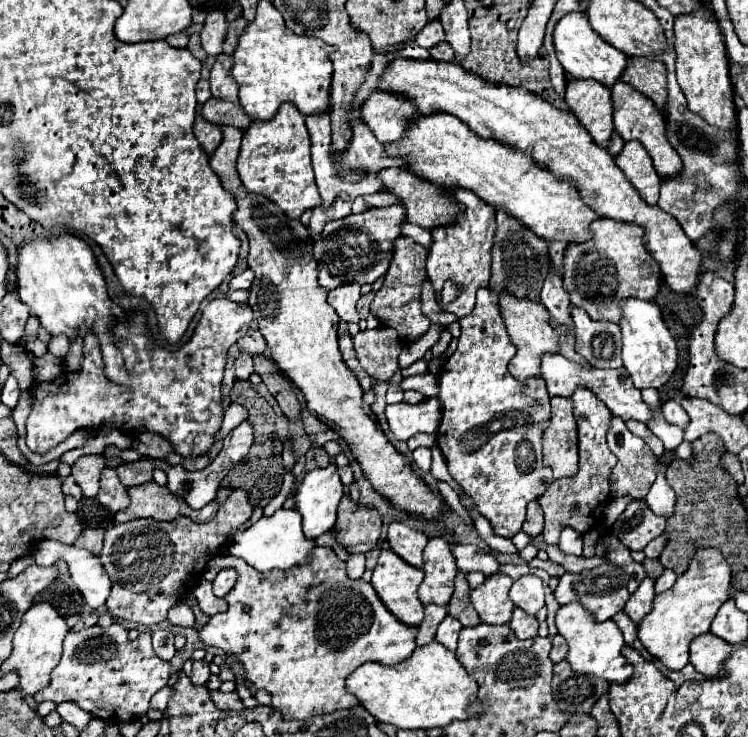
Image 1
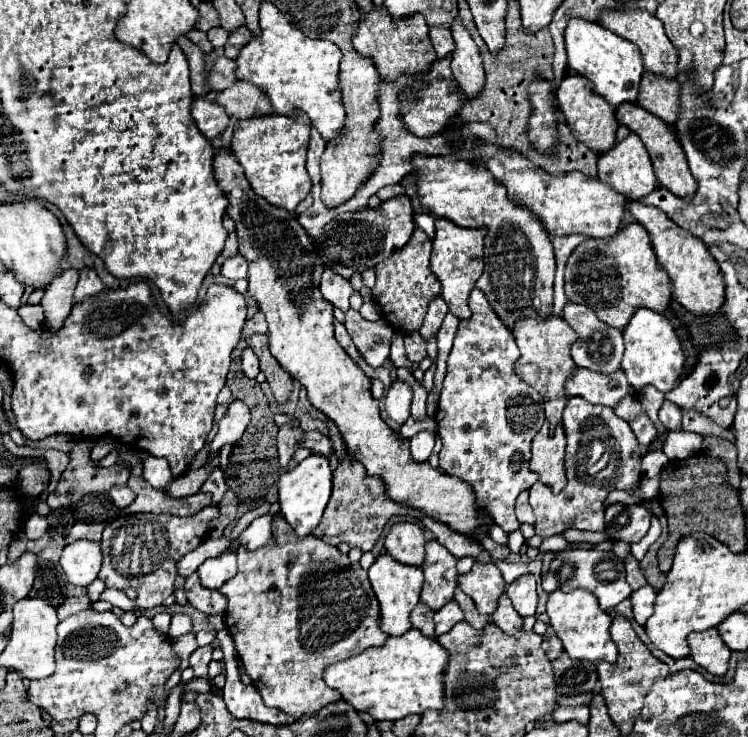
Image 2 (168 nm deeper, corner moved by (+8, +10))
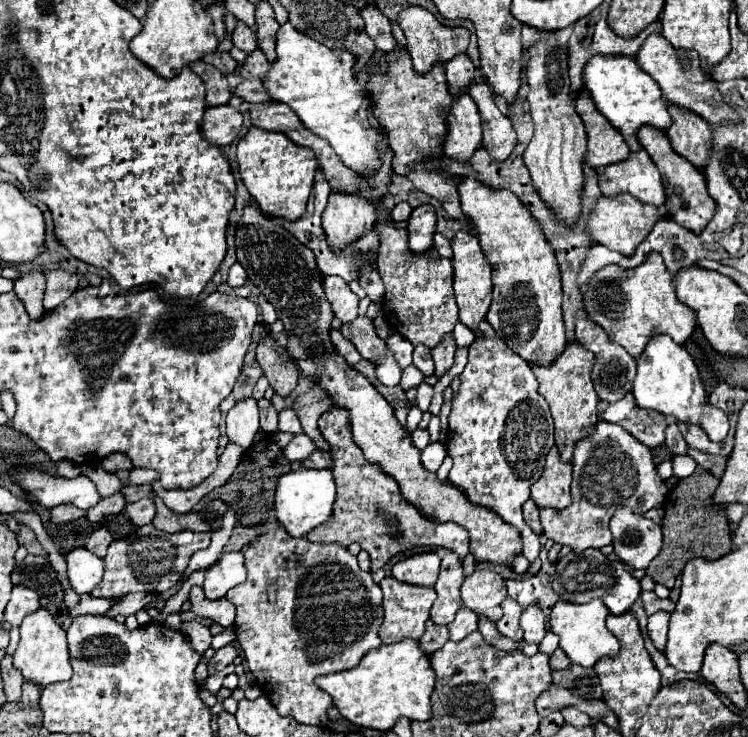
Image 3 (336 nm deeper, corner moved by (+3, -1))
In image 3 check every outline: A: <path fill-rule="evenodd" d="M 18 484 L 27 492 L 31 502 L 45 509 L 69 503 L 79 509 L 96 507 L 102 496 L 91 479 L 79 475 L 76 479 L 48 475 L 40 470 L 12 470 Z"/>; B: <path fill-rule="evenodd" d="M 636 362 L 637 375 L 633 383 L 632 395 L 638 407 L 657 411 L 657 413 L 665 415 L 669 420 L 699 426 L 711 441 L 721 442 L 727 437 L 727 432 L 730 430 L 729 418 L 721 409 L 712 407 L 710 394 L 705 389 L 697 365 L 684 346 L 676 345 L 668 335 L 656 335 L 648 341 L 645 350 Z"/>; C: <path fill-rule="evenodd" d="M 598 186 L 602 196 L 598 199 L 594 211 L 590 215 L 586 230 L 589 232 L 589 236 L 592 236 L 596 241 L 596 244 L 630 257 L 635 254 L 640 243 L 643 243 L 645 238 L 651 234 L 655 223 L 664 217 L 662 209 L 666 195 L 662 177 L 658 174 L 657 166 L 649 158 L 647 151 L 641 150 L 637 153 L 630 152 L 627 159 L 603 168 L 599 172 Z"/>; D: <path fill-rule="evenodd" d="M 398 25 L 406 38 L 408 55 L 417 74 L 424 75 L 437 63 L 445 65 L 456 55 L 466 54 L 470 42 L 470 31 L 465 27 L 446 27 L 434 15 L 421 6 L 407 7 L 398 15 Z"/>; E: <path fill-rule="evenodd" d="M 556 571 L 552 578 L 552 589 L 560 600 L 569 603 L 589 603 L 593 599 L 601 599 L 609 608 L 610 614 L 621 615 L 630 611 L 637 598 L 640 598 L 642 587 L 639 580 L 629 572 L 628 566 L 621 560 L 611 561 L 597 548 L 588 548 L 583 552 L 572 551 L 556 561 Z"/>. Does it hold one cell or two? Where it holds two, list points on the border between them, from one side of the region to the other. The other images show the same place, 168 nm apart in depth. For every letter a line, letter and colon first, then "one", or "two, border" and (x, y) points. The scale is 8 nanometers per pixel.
A: one
B: one
C: two, border (602, 196), (611, 197), (622, 192), (629, 192), (642, 202), (654, 204), (661, 209)
D: one
E: one

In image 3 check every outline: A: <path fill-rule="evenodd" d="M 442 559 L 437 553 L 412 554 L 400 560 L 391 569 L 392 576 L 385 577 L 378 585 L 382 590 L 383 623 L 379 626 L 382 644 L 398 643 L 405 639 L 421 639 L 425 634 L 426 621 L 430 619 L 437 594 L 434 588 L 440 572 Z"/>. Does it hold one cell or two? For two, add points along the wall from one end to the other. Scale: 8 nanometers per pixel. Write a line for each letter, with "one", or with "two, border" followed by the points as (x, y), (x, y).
A: two, border (391, 576), (398, 581), (410, 585), (433, 588)

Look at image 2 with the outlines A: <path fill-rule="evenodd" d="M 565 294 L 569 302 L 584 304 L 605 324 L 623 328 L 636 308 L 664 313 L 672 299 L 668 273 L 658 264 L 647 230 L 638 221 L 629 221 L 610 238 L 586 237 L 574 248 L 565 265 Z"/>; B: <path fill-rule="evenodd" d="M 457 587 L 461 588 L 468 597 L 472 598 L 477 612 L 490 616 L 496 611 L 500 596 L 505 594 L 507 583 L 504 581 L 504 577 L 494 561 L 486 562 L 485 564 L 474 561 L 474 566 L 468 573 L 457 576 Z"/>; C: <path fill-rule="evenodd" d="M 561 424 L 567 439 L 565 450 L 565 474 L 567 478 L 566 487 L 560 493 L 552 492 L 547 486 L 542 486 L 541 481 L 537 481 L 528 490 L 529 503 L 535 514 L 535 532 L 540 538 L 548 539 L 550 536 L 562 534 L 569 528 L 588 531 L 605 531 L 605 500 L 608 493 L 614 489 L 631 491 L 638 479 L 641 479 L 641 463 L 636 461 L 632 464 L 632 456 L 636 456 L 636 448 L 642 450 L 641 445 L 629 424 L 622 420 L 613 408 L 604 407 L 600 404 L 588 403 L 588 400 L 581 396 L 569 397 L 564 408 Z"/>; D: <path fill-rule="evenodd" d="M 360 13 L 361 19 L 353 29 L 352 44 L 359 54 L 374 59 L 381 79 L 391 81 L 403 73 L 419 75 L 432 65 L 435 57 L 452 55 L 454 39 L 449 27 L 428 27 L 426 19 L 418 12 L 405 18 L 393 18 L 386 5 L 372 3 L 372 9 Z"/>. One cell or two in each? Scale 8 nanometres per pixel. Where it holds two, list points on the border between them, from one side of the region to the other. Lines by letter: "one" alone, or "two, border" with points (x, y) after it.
A: one
B: one
C: one
D: two, border (429, 27), (428, 39), (432, 50), (437, 56)

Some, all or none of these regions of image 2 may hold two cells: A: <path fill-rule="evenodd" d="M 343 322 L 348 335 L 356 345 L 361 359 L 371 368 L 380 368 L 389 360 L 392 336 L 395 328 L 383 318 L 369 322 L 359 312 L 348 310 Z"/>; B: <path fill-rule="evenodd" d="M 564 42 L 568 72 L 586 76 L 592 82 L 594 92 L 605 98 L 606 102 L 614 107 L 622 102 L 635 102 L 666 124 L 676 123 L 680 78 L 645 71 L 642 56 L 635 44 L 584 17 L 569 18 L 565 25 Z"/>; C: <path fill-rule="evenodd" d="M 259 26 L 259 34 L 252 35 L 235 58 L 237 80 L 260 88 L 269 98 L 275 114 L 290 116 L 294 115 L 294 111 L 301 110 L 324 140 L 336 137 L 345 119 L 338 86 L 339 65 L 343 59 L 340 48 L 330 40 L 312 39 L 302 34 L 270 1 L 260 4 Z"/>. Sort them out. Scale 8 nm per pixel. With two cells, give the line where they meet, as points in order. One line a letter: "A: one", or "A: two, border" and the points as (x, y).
A: one
B: two, border (645, 71), (641, 75), (638, 84), (637, 102)
C: one

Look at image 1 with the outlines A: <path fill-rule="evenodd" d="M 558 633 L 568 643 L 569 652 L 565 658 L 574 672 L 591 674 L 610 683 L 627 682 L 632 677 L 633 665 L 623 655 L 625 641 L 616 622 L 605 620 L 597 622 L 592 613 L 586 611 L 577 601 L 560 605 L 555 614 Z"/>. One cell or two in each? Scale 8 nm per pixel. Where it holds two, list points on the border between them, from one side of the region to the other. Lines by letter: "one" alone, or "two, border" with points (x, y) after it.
A: one

